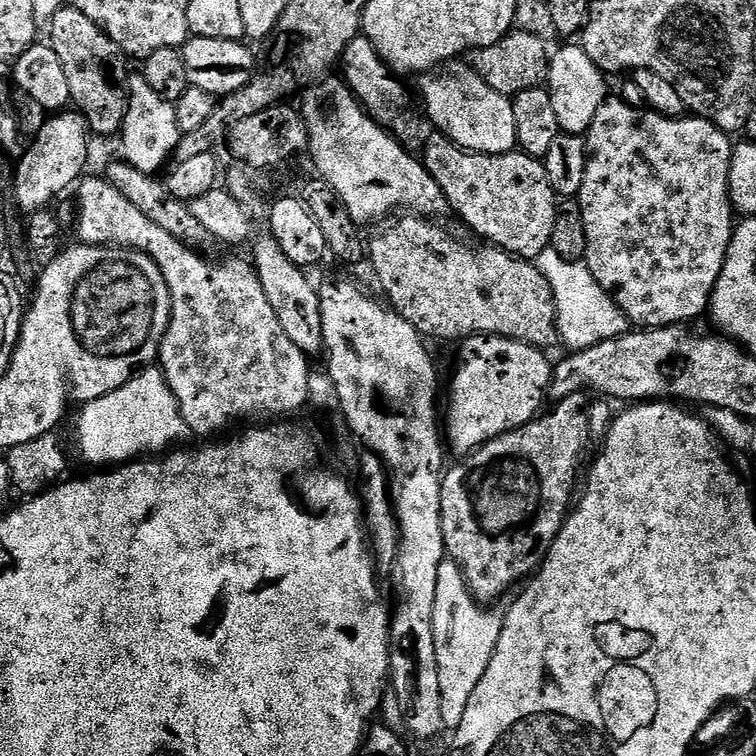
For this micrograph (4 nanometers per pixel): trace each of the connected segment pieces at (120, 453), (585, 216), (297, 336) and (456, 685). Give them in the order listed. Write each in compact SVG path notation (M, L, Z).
M156 366L137 372L126 386L90 401L79 411L76 448L86 463L96 464L92 466L119 466L149 454L164 454L189 435L180 403L174 398L163 371Z
M606 98L602 106L598 106L598 114L594 114L594 122L588 127L586 143L590 153L586 166L586 178L582 182L582 190L578 197L582 210L582 222L586 226L586 242L588 255L586 263L600 286L616 300L616 304L633 325L641 329L665 328L671 324L687 325L696 322L700 315L709 311L712 302L712 291L716 288L718 278L722 274L722 266L726 262L726 254L730 250L730 242L734 231L734 209L730 198L730 162L734 140L731 135L719 129L709 120L699 119L692 114L682 116L664 116L660 112L643 110L639 112L632 104L624 100Z
M270 234L255 241L256 260L254 267L258 278L262 282L262 290L266 290L266 299L270 302L278 320L282 323L282 330L286 336L307 356L314 356L323 351L324 335L322 334L322 316L319 291L306 278L307 273L290 262L286 254L282 253L276 239Z
M445 558L442 566L438 566L438 595L434 602L434 650L438 654L438 682L442 686L442 722L445 729L454 730L460 725L470 703L470 694L474 694L478 682L482 682L482 674L486 674L486 666L490 666L490 658L496 653L504 617L499 611L491 612L488 608L491 607L477 600L468 589L463 568Z

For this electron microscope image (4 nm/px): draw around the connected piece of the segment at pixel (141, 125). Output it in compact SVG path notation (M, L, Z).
M133 73L128 79L127 116L120 131L124 146L123 157L140 171L155 175L175 155L181 130L177 124L175 105L152 90L141 73Z

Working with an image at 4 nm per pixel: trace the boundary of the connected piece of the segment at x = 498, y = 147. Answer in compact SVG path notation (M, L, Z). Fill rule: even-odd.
M464 62L453 63L439 74L429 75L425 79L428 80L424 84L427 119L434 125L437 133L446 133L448 139L453 140L465 152L478 152L481 156L501 156L517 151L518 126L514 122L511 99L507 95L504 97L498 89L491 88L474 69L460 63Z

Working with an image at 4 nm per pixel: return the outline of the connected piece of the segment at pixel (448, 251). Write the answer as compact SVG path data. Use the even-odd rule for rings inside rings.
M404 214L396 219L387 225L385 232L370 240L370 262L372 260L372 268L388 295L387 303L406 318L406 322L413 324L417 332L428 338L437 336L440 340L455 342L474 335L498 335L543 350L557 343L555 296L550 282L533 261L521 260L495 246L471 248L446 229L439 228L436 225L439 223L416 214Z

